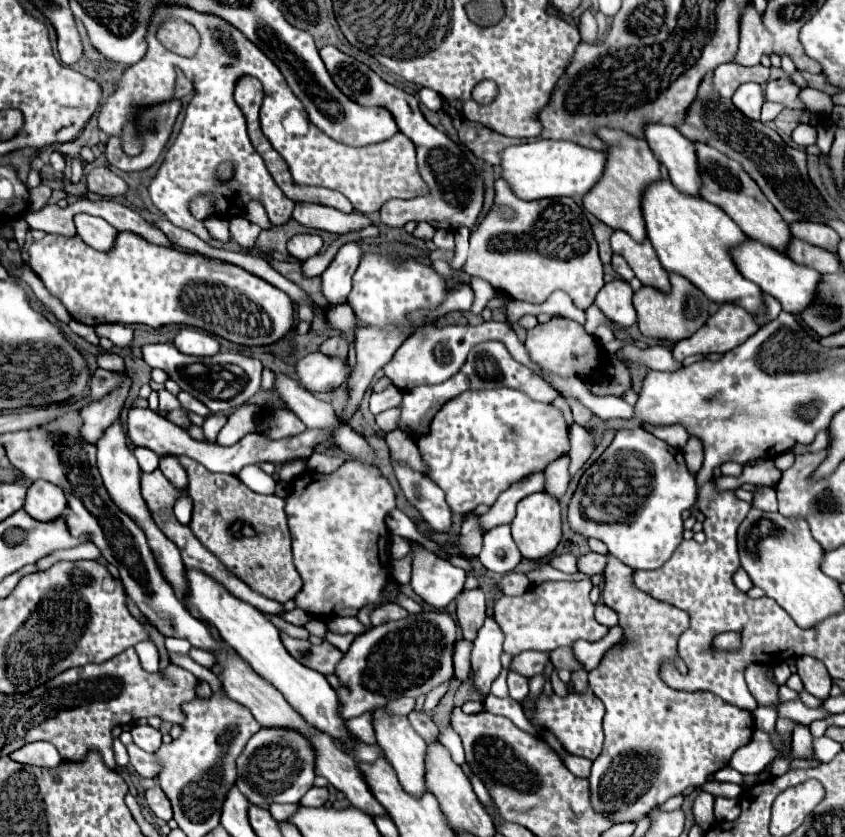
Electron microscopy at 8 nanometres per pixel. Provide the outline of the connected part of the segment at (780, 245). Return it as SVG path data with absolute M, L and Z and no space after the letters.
M696 142L694 148L696 148L700 178L702 178L702 186L700 186L702 198L716 204L716 206L720 206L740 226L740 230L748 238L754 238L754 240L758 240L762 244L768 244L768 246L772 246L780 252L786 252L786 246L792 238L788 224L780 218L780 214L776 214L776 208L768 202L768 198L764 198L762 190L744 172L740 162L728 158L726 154L718 152L712 146L706 146L702 142Z

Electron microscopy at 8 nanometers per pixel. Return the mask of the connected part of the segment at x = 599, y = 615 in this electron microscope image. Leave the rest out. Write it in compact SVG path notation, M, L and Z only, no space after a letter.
M596 604L596 620L600 624L604 624L606 628L612 628L612 626L618 624L616 612L614 610L608 610L608 606L604 606L604 604Z

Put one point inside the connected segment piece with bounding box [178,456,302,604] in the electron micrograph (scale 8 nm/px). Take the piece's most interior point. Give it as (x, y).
(247, 531)

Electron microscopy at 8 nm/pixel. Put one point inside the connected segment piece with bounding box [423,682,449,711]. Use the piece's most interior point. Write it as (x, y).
(432, 699)

